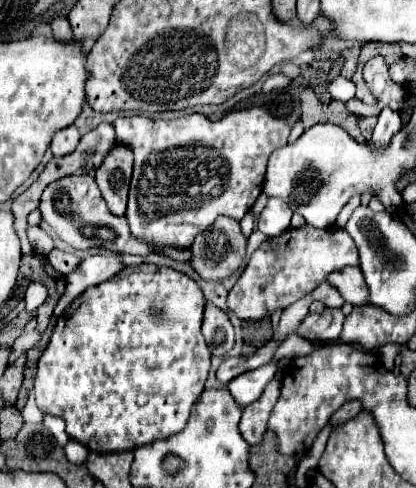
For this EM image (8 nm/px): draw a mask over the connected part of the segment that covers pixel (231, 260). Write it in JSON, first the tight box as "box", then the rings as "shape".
{"box":[190,217,248,283],"shape":[[[220,217],[212,223],[212,227],[208,227],[208,231],[202,231],[196,237],[194,245],[190,247],[190,251],[192,251],[190,265],[202,279],[222,283],[224,279],[232,277],[240,269],[240,265],[246,257],[246,243],[248,243],[248,239],[242,235],[238,221],[230,219],[230,217]]]}

